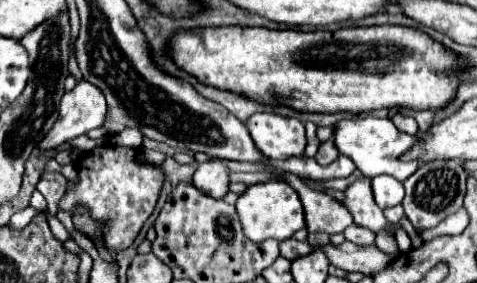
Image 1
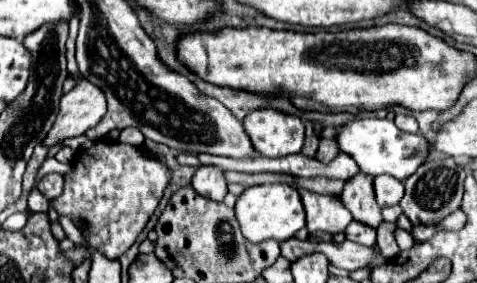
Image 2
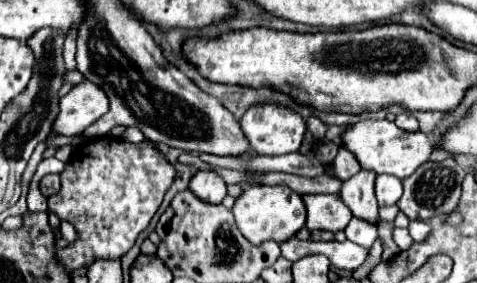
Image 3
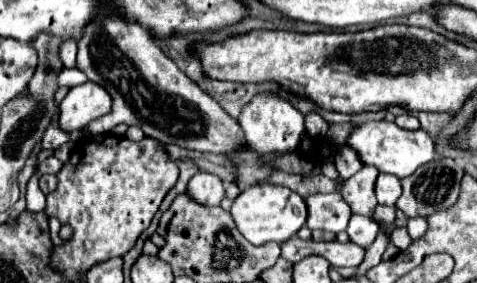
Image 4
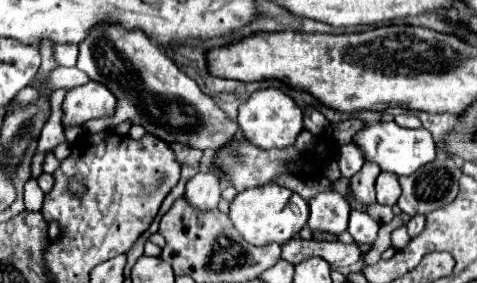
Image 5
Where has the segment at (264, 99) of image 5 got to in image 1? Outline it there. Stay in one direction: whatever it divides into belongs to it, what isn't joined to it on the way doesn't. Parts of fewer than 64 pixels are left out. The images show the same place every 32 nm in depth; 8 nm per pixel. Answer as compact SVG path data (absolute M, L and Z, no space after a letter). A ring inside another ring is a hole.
M254 114L246 122L258 150L270 160L304 158L306 132L300 120L282 118L276 114Z

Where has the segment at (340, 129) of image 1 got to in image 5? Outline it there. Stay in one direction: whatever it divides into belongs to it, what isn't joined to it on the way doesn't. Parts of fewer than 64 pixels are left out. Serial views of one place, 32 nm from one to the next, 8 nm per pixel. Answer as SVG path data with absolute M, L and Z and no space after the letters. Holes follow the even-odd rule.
M378 122L378 124L366 124L360 132L354 134L352 142L362 150L364 160L368 154L376 156L374 146L378 146L378 166L382 172L392 172L396 176L410 176L420 166L432 162L436 158L436 142L432 134L426 128L408 130L398 126L396 122Z

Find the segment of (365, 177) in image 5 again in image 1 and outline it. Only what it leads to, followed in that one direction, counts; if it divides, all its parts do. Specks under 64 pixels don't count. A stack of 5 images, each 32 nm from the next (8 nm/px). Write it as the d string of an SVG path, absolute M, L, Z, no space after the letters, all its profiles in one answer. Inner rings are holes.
M370 178L356 180L346 190L346 208L354 216L354 224L360 224L362 228L372 230L374 234L378 234L380 230L390 230L390 234L394 236L394 228L390 228L390 222L384 218L382 210L374 202Z

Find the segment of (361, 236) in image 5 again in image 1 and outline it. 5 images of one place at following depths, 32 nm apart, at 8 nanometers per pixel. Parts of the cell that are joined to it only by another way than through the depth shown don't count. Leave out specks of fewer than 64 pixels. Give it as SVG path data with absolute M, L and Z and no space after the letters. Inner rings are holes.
M352 224L350 228L346 228L346 230L344 230L344 238L346 238L348 242L354 242L354 244L370 246L370 244L374 244L376 234L372 234L372 232L370 232L370 230L366 230L366 228L360 228L360 226Z

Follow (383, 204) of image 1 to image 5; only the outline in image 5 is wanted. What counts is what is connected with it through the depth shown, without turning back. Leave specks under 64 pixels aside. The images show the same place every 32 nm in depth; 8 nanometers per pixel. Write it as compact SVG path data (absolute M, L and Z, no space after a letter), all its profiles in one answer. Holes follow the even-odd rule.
M382 172L376 180L376 198L378 204L386 204L386 206L394 206L396 200L400 198L400 184L398 184L398 176L390 174L390 172Z

